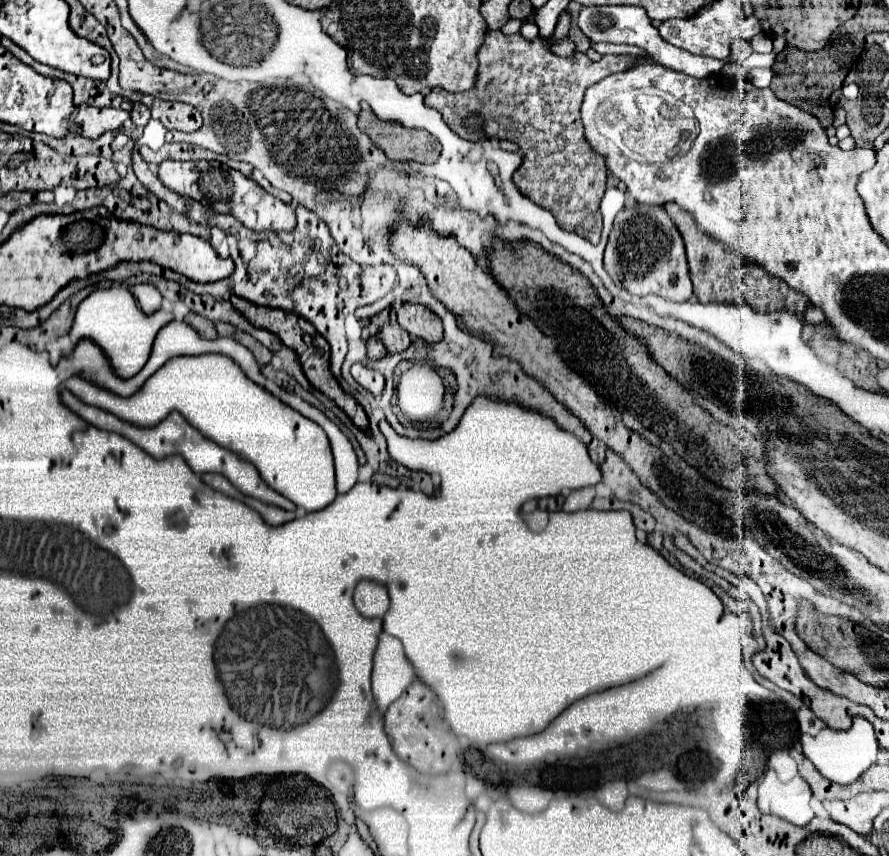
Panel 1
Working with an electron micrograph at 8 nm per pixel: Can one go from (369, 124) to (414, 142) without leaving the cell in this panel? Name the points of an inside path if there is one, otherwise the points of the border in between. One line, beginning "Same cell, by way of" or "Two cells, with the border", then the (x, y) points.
Same cell, by way of (377, 139)

